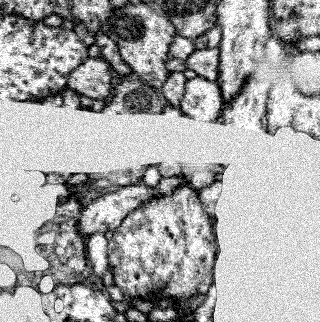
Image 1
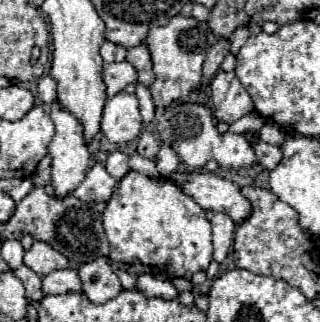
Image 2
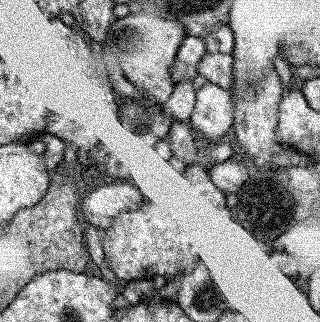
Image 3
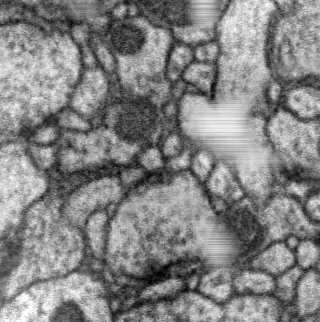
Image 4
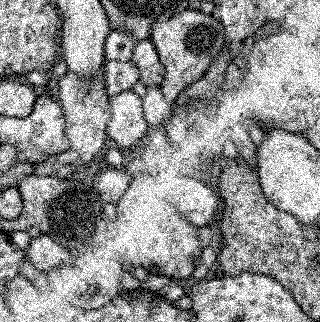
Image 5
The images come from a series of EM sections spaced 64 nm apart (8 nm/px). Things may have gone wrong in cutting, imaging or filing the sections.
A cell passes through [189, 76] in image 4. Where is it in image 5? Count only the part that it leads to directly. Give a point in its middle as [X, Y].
[119, 77]

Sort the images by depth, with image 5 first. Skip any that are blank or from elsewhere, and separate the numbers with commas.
5, 3, 1, 2, 4

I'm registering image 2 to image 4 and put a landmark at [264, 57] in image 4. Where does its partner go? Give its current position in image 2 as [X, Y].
[55, 57]

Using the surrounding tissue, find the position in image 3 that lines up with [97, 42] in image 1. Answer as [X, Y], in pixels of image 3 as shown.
[102, 51]

